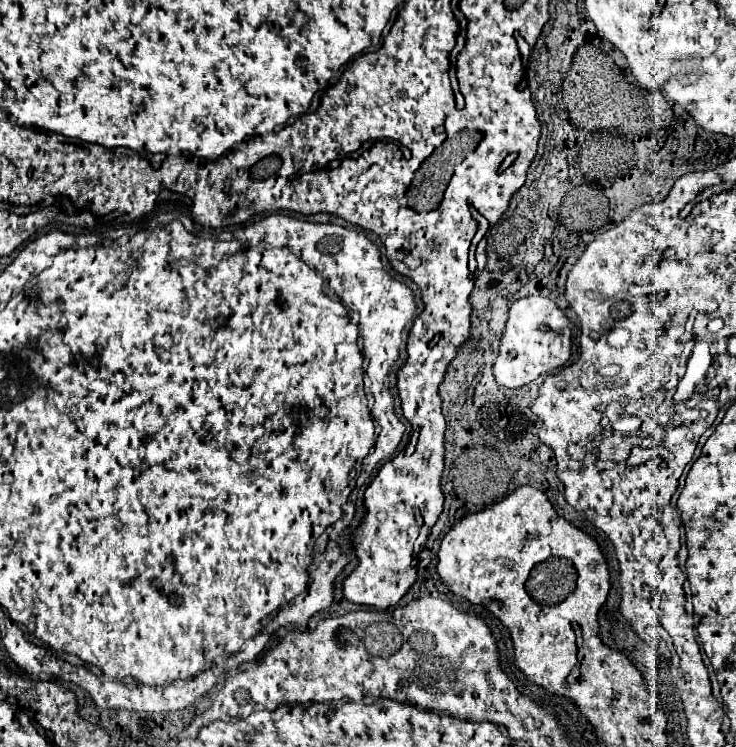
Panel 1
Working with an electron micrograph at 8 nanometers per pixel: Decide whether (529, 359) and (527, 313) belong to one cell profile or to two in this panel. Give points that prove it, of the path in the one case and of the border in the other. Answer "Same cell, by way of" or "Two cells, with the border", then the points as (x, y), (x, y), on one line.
Same cell, by way of (529, 336)

